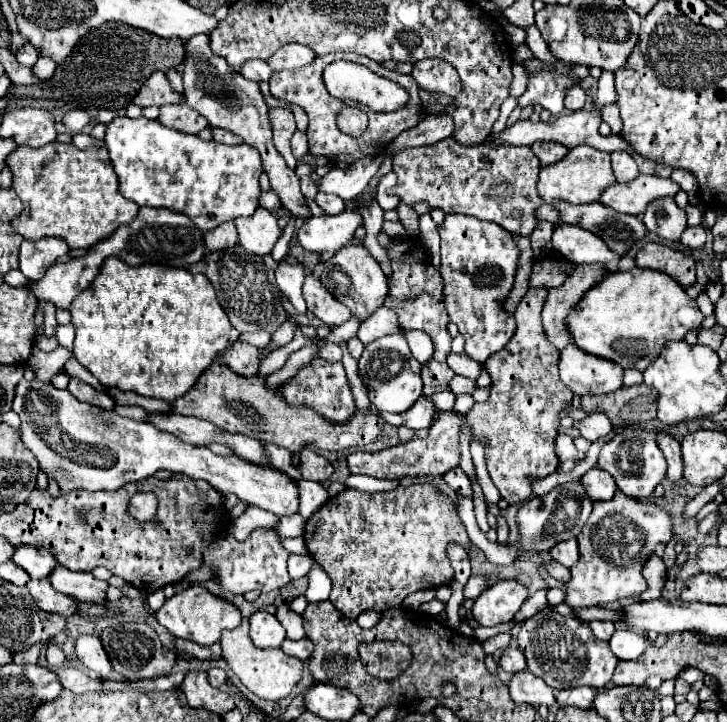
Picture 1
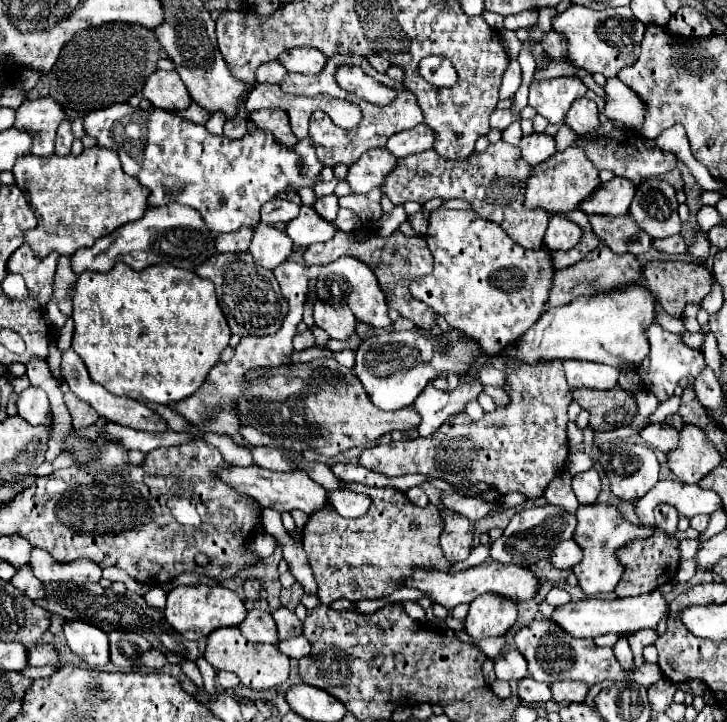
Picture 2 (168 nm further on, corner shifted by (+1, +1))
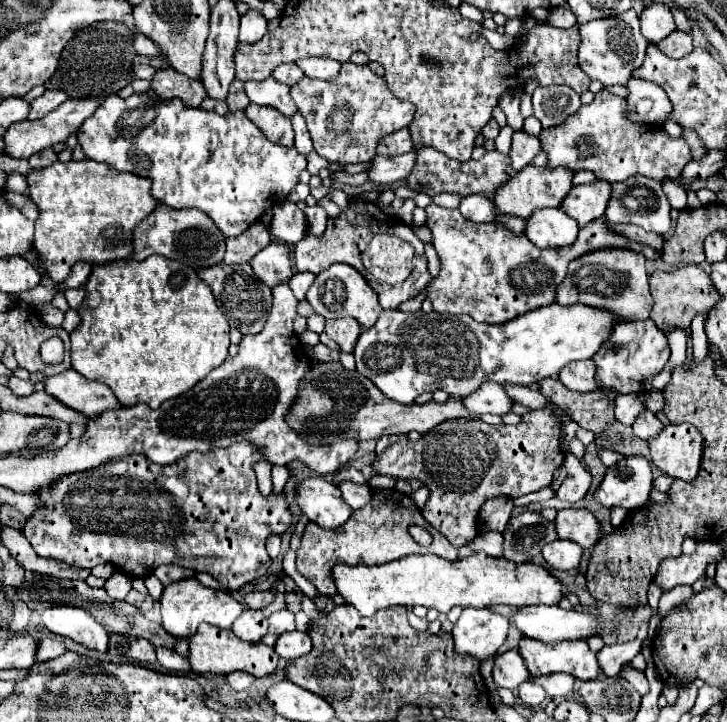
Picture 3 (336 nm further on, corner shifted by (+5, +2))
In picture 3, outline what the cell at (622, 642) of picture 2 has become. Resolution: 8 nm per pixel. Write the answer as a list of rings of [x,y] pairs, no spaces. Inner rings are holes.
[[[623,669],[623,671],[621,671],[621,677],[627,679],[627,681],[639,691],[641,697],[649,693],[649,683],[647,683],[647,679],[645,679],[645,675],[643,675],[641,671],[635,671],[635,669]]]

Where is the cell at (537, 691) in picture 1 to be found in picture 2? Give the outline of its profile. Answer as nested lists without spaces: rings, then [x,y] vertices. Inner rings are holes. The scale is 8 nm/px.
[[[529,676],[519,682],[517,690],[519,690],[519,698],[523,700],[523,704],[529,704],[529,706],[539,706],[539,704],[545,704],[551,700],[549,686],[539,684],[539,682],[531,680]]]

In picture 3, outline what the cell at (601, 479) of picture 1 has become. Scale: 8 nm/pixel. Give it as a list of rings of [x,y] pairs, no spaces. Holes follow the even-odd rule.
[[[569,453],[565,457],[565,467],[569,471],[567,479],[563,481],[563,485],[559,487],[557,491],[557,497],[561,501],[567,501],[571,505],[575,505],[577,501],[581,501],[585,497],[585,493],[589,491],[589,485],[591,485],[591,473],[581,465],[581,461]]]

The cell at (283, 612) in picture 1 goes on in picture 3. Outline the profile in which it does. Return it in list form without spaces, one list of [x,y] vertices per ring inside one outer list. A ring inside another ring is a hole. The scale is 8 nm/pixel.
[[[283,609],[269,617],[269,631],[261,641],[267,645],[273,645],[277,641],[277,637],[287,631],[295,631],[295,615],[287,609]]]

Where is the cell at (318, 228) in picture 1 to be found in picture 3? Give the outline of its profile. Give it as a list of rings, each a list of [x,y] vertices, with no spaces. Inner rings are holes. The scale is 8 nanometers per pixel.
[[[289,199],[273,207],[273,219],[269,223],[269,233],[287,245],[295,245],[307,235],[305,213]]]

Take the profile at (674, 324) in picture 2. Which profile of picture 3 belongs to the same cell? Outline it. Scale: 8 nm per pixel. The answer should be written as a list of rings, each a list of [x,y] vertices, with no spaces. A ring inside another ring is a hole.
[[[601,249],[575,259],[569,265],[567,279],[557,289],[559,305],[587,305],[611,311],[619,319],[643,321],[649,319],[653,297],[649,293],[649,277],[645,271],[645,255],[629,249]]]

